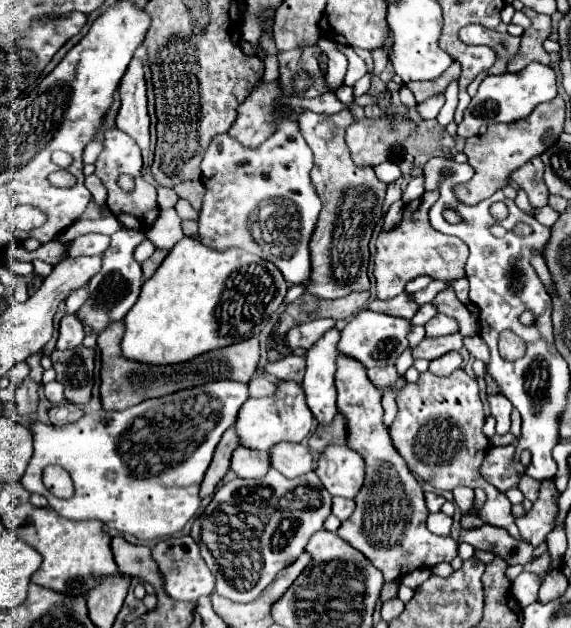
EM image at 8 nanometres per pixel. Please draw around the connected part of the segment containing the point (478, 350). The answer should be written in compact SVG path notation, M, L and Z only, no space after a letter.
M481 336L465 338L465 340L463 340L463 346L465 346L475 358L481 358L481 360L487 364L487 348L485 348L485 340L483 340Z

